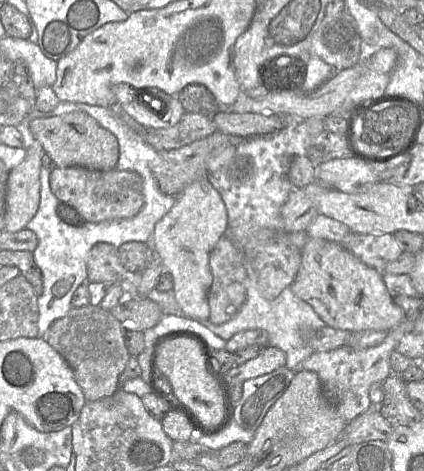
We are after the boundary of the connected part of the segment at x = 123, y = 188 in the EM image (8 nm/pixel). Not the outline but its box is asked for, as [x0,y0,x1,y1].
[50,166,145,223]

